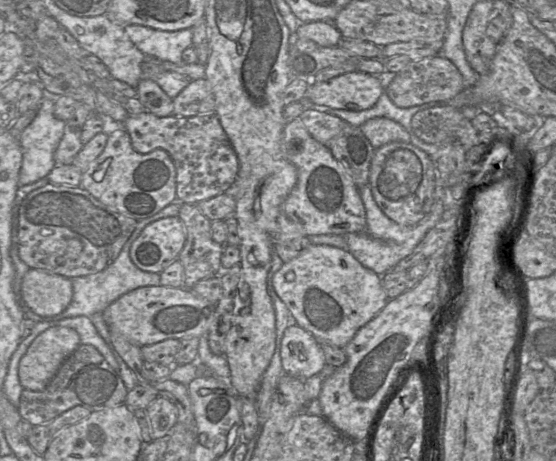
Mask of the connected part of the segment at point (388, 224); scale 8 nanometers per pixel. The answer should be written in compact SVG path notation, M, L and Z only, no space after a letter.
M369 186L359 188L366 212L367 229L362 233L347 233L344 235L323 234L308 237L311 244L329 245L349 251L364 267L382 276L403 258L408 256L421 242L426 233L440 221L444 212L441 198L434 192L434 202L425 217L414 226L401 226L389 219L376 204Z

